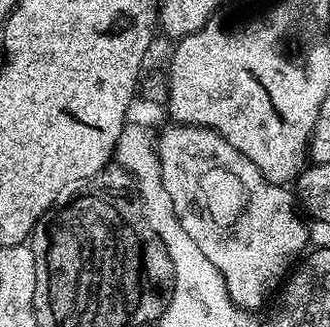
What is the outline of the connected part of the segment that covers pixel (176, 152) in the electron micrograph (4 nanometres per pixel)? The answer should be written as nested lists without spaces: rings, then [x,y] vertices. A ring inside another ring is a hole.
[[[169,125],[165,132],[160,132],[159,138],[156,140],[156,150],[161,166],[161,180],[167,189],[167,194],[171,196],[173,212],[179,217],[187,237],[191,237],[191,241],[195,241],[195,245],[199,245],[203,257],[207,257],[207,261],[211,261],[211,265],[215,265],[215,269],[219,269],[219,273],[227,285],[227,293],[231,297],[231,301],[242,309],[254,309],[253,307],[259,306],[265,298],[268,300],[282,286],[286,276],[294,270],[295,264],[302,258],[303,252],[306,250],[305,242],[310,242],[311,239],[310,228],[308,226],[305,228],[306,220],[299,214],[294,192],[288,186],[267,181],[263,177],[263,173],[259,173],[259,169],[255,169],[255,165],[251,161],[247,161],[247,157],[243,157],[243,153],[239,153],[239,149],[235,149],[235,145],[231,145],[212,127]]]

